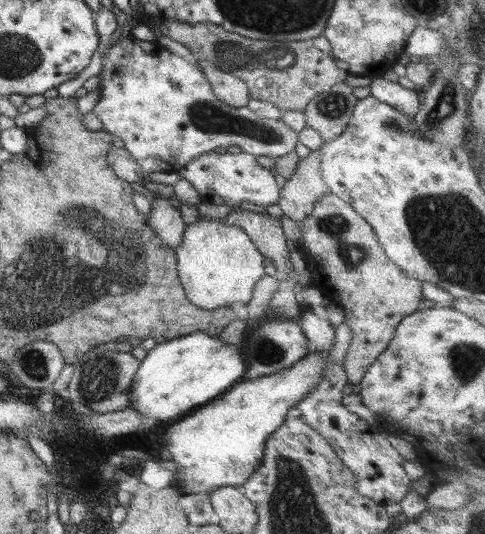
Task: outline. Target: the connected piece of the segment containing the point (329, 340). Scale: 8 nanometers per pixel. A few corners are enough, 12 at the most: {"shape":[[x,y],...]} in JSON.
{"shape":[[304,307],[295,321],[316,352],[329,352],[335,326],[325,307]]}

